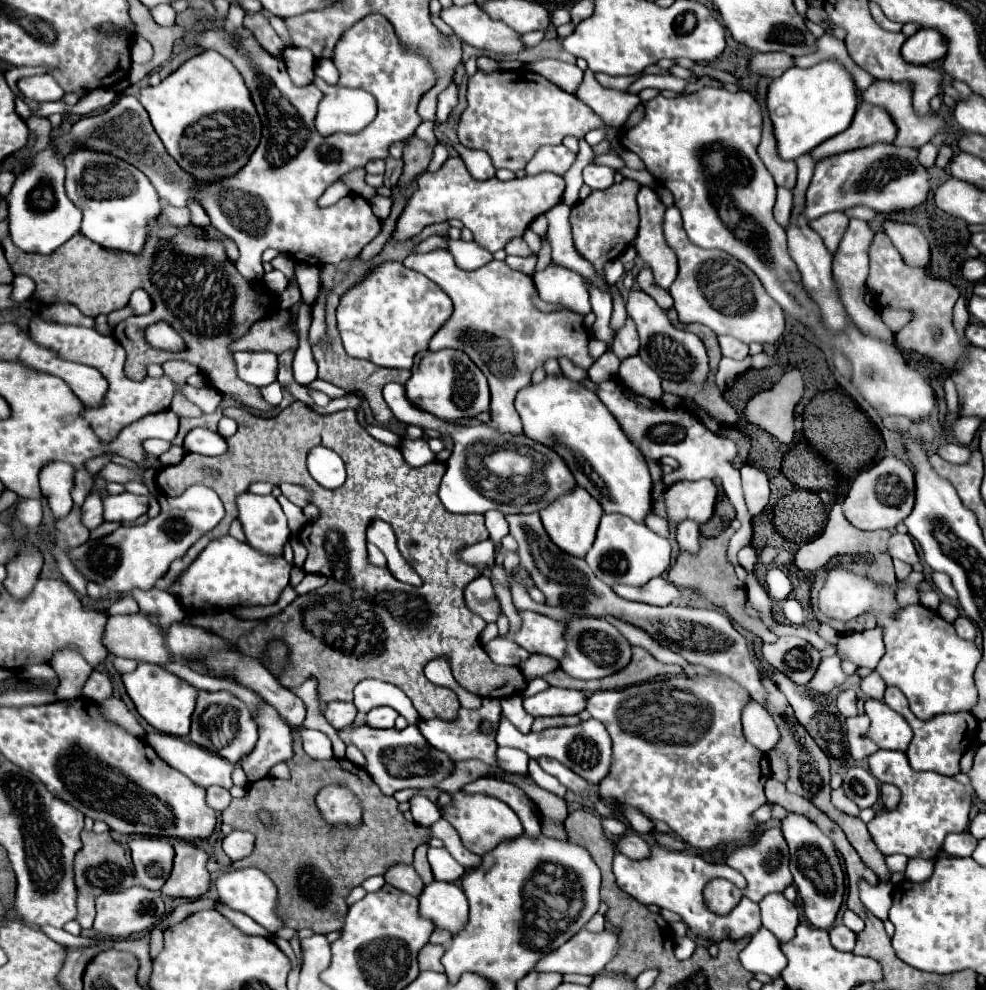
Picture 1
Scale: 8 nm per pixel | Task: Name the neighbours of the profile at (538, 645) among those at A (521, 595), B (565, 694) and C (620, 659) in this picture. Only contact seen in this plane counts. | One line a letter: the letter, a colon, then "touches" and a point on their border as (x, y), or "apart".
A: touches (534, 611)
B: apart
C: touches (564, 640)

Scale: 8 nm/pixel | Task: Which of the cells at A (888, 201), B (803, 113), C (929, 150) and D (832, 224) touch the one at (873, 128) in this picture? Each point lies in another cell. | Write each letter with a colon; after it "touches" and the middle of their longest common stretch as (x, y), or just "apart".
A: touches (853, 149)
B: touches (837, 133)
C: apart
D: apart

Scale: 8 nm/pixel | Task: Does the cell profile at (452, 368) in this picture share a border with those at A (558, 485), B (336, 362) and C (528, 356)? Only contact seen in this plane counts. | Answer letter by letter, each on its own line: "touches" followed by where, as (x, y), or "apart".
A: touches (423, 409)
B: touches (409, 377)
C: touches (474, 363)

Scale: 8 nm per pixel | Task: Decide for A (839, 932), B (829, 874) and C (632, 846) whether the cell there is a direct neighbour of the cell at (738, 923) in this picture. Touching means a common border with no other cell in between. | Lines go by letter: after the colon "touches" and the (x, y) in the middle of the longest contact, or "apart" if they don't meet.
A: apart
B: apart
C: touches (635, 858)

